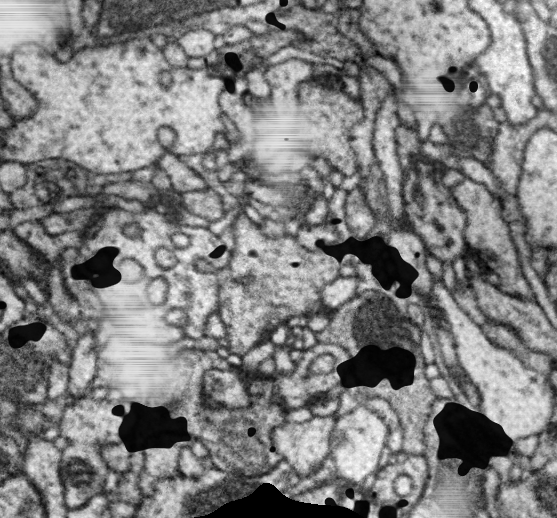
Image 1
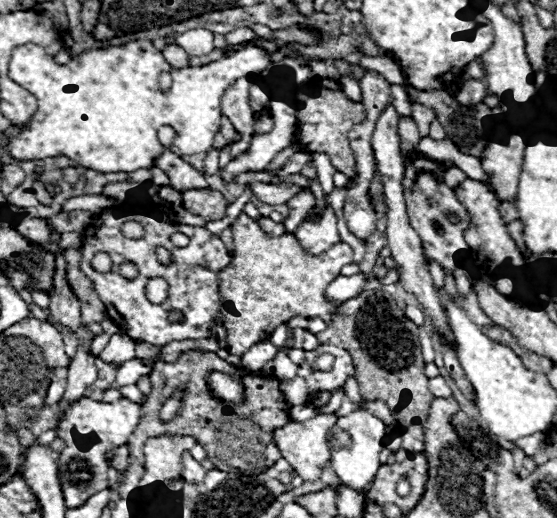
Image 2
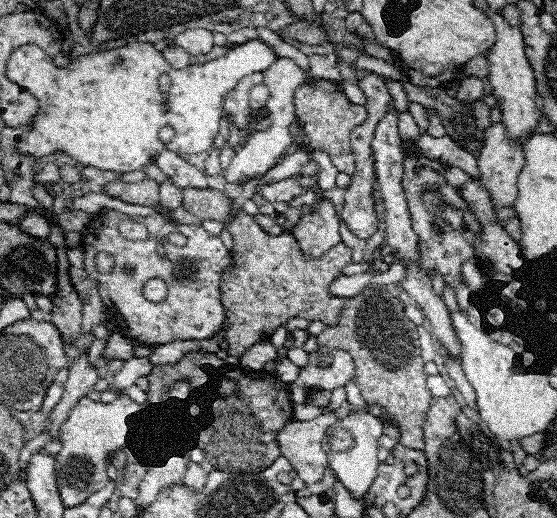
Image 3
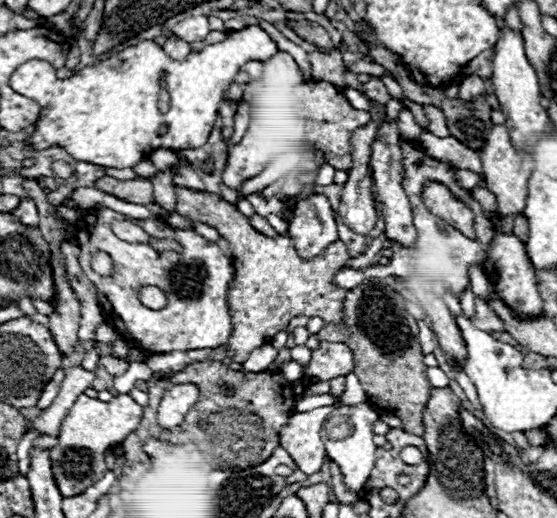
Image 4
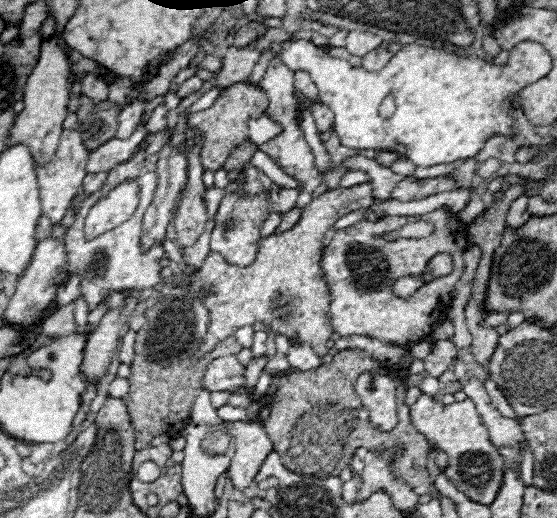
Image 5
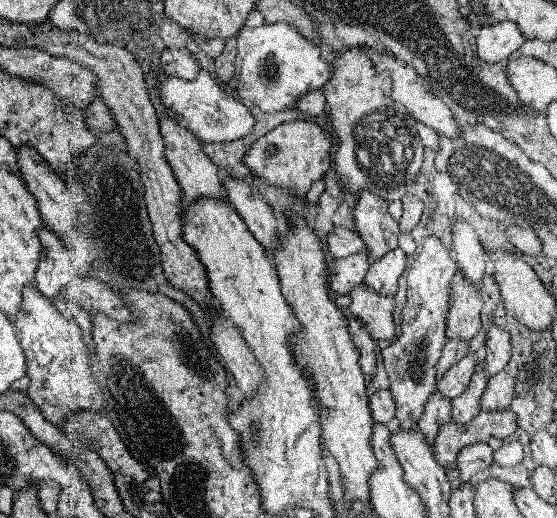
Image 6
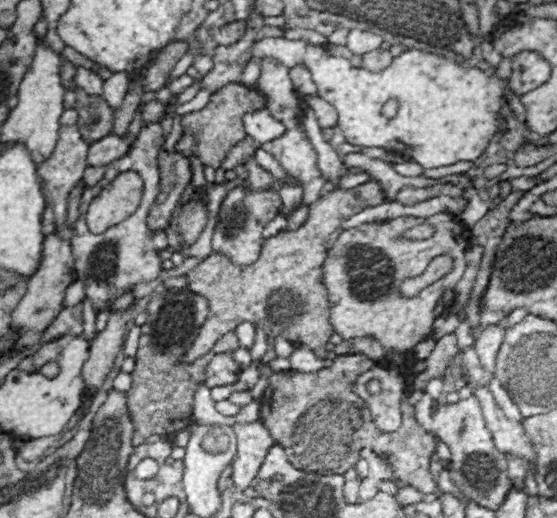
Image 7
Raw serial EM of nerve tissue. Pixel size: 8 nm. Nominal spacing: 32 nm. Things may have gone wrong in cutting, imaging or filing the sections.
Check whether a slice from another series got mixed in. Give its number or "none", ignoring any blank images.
6

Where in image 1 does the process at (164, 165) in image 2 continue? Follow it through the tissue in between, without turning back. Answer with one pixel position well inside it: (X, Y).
(183, 179)

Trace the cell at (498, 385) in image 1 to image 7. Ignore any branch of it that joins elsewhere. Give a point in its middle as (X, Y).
(27, 405)

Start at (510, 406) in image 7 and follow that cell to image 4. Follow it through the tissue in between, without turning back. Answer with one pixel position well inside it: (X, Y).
(49, 395)

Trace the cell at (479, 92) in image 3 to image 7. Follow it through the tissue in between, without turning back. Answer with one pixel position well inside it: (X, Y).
(91, 84)

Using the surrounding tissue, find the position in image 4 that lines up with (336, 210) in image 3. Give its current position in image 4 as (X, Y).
(331, 207)

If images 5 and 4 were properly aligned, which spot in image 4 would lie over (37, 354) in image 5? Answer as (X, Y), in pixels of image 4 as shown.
(512, 350)

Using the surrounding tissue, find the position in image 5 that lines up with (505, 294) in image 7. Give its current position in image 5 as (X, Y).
(500, 300)

